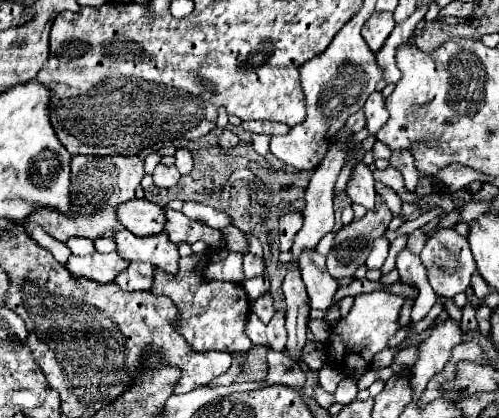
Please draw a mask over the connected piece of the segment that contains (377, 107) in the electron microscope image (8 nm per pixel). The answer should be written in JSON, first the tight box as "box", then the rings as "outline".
{"box":[363,91,387,135],"outline":[[[373,91],[369,95],[369,99],[365,101],[363,111],[365,111],[365,117],[367,117],[367,129],[369,129],[371,135],[375,135],[387,121],[387,111],[385,111],[381,91]]]}

